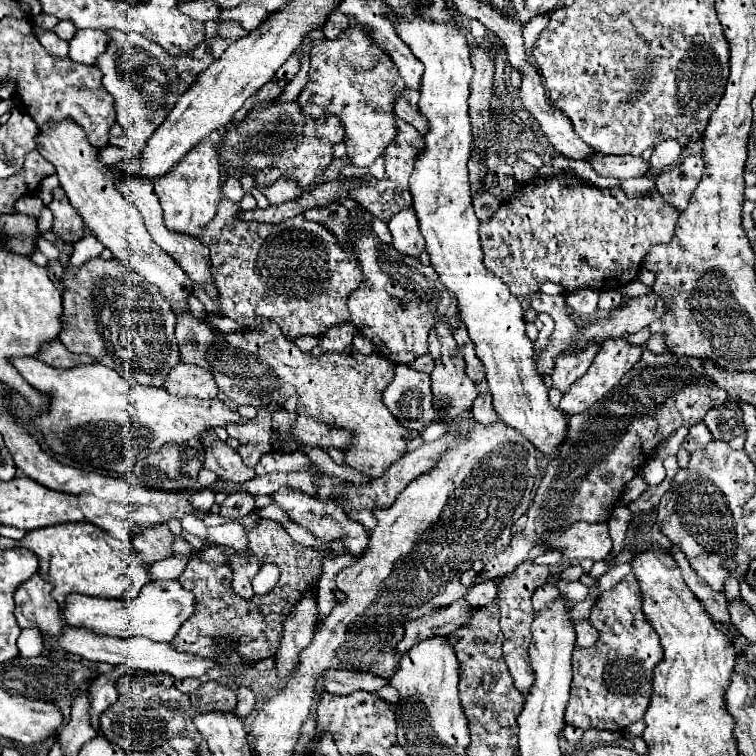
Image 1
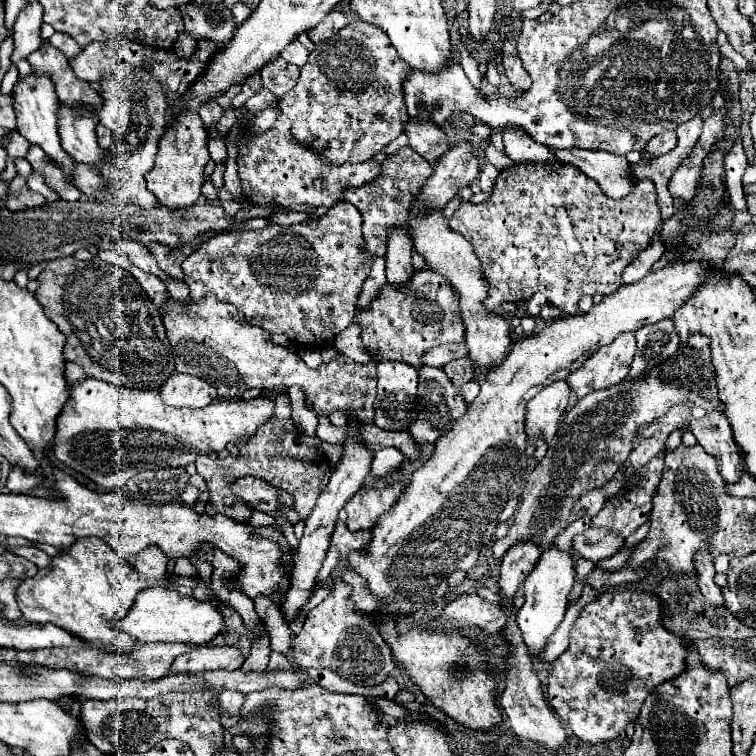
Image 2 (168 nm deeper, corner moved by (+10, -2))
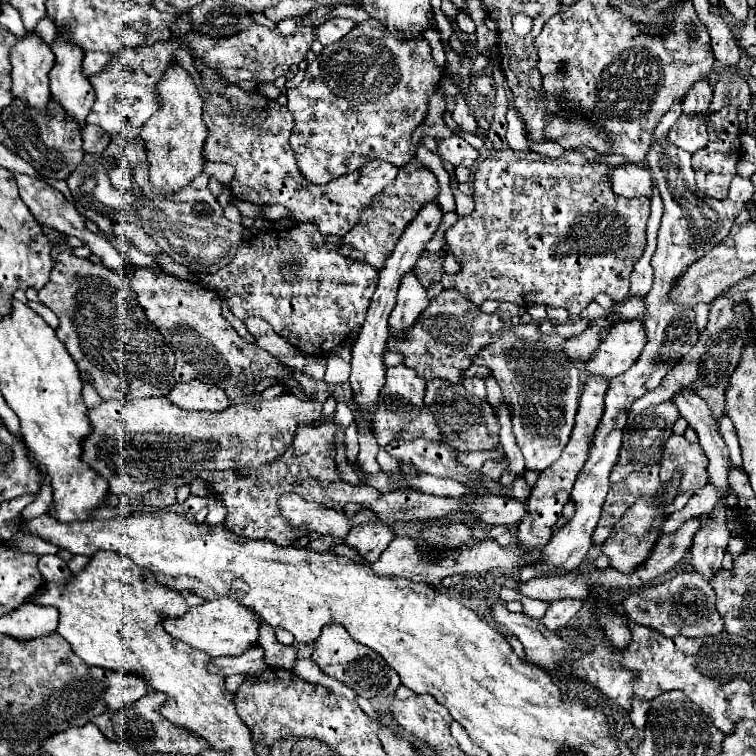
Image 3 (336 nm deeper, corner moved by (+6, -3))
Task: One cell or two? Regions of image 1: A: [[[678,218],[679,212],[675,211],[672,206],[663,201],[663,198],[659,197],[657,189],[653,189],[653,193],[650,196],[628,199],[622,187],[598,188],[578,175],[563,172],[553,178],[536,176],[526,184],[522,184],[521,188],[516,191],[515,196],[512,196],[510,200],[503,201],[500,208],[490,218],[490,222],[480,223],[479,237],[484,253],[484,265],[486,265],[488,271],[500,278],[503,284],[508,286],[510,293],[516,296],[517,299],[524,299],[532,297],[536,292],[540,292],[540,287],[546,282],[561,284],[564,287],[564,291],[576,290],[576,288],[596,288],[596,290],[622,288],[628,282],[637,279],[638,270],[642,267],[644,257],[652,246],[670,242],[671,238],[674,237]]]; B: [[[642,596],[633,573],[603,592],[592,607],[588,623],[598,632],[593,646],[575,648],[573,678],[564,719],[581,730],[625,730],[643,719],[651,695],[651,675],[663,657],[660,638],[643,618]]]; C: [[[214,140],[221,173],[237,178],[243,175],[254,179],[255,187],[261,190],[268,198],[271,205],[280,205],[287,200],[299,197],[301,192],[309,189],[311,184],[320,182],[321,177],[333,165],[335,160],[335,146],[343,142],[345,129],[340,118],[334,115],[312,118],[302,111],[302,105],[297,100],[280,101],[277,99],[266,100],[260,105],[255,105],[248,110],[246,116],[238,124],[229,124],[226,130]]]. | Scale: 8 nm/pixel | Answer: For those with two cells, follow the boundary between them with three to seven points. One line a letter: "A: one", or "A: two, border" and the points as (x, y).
A: one
B: one
C: two, border (304, 189), (292, 178), (282, 176), (261, 190)

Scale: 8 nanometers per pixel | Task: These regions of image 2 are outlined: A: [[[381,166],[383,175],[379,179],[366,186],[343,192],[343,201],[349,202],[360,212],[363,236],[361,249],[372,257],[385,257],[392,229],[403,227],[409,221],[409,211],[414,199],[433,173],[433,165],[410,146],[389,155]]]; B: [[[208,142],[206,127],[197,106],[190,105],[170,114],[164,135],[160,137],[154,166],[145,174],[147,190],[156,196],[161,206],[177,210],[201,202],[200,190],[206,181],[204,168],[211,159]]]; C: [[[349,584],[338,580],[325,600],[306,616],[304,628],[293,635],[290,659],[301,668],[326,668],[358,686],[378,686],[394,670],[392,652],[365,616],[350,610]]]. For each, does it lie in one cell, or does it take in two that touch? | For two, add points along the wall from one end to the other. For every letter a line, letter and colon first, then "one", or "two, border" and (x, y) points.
A: one
B: one
C: one

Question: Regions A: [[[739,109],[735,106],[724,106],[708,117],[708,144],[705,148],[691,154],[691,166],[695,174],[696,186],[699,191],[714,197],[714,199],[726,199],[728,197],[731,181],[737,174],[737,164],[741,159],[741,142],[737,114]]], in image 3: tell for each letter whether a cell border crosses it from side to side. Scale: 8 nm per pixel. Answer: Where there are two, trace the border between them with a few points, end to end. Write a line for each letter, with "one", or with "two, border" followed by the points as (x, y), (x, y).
A: one

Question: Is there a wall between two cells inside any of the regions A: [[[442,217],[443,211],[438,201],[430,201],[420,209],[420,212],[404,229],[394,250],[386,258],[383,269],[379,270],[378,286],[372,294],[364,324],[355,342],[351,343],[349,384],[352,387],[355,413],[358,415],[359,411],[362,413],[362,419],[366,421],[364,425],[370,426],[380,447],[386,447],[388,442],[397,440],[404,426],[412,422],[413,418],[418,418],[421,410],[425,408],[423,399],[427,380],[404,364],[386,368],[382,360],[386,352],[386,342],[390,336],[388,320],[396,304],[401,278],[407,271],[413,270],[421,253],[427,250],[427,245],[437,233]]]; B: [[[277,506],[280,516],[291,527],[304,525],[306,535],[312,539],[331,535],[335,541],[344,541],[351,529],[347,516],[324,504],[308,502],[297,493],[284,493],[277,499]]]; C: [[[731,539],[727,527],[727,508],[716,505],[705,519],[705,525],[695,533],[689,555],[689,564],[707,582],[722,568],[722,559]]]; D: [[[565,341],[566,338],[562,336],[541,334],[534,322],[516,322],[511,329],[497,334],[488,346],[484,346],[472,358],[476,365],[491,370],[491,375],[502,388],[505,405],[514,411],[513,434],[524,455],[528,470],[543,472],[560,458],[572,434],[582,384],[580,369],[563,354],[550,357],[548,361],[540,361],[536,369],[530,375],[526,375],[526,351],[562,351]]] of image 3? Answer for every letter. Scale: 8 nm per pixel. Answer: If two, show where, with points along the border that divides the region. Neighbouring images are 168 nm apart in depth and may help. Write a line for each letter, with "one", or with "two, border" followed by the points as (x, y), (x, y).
A: two, border (386, 368), (384, 382), (378, 393), (377, 408), (372, 414), (370, 425)
B: one
C: one
D: one

